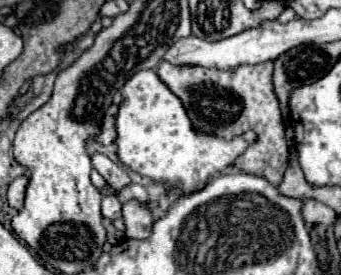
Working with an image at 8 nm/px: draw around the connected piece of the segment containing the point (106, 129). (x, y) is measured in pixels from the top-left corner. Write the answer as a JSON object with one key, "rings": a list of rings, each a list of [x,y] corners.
{"rings":[[[111,105],[103,117],[103,123],[101,123],[101,131],[95,135],[95,141],[103,143],[103,145],[109,145],[115,141],[117,133],[115,133],[115,115],[117,115],[117,107]]]}

